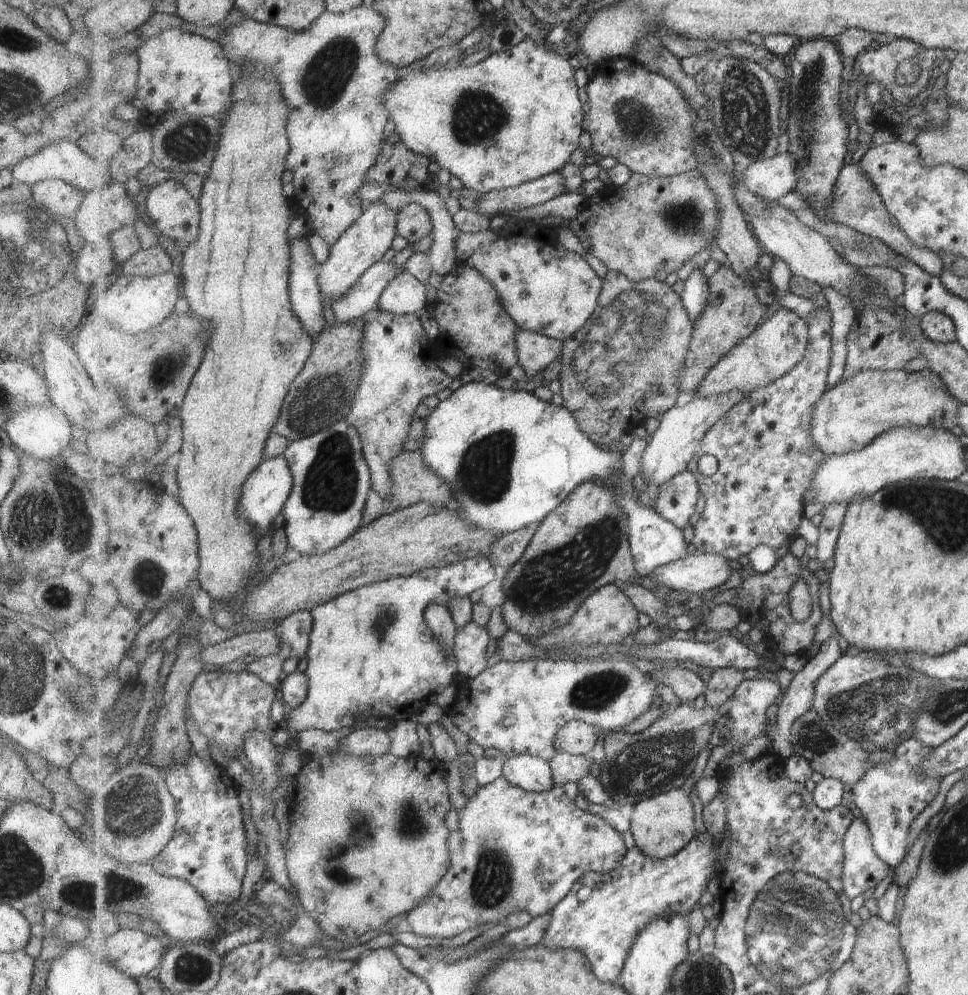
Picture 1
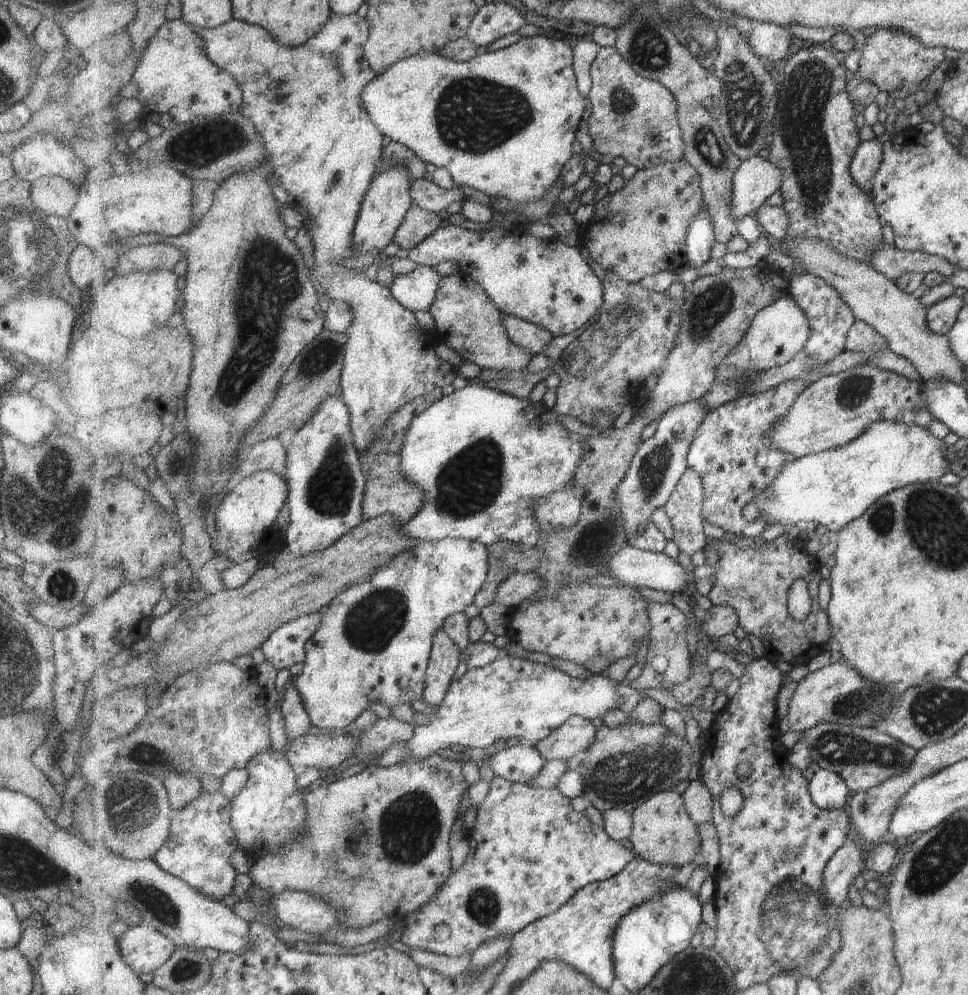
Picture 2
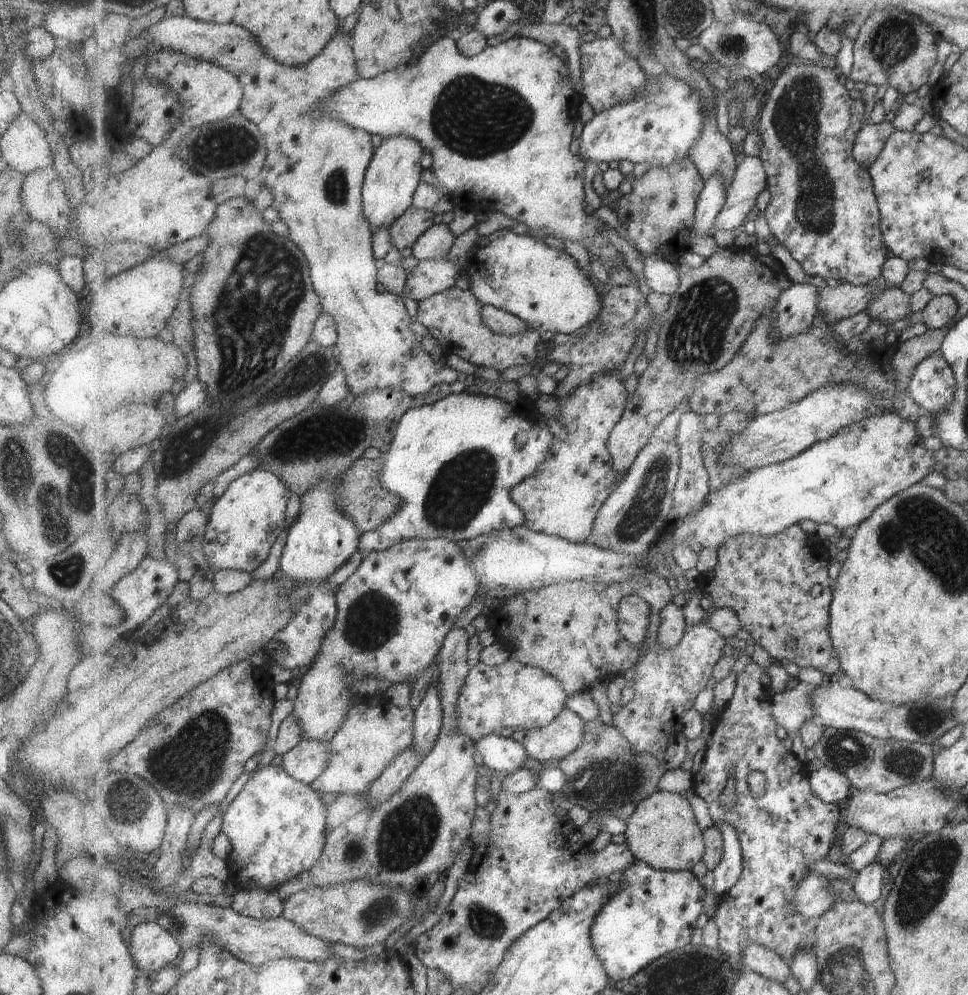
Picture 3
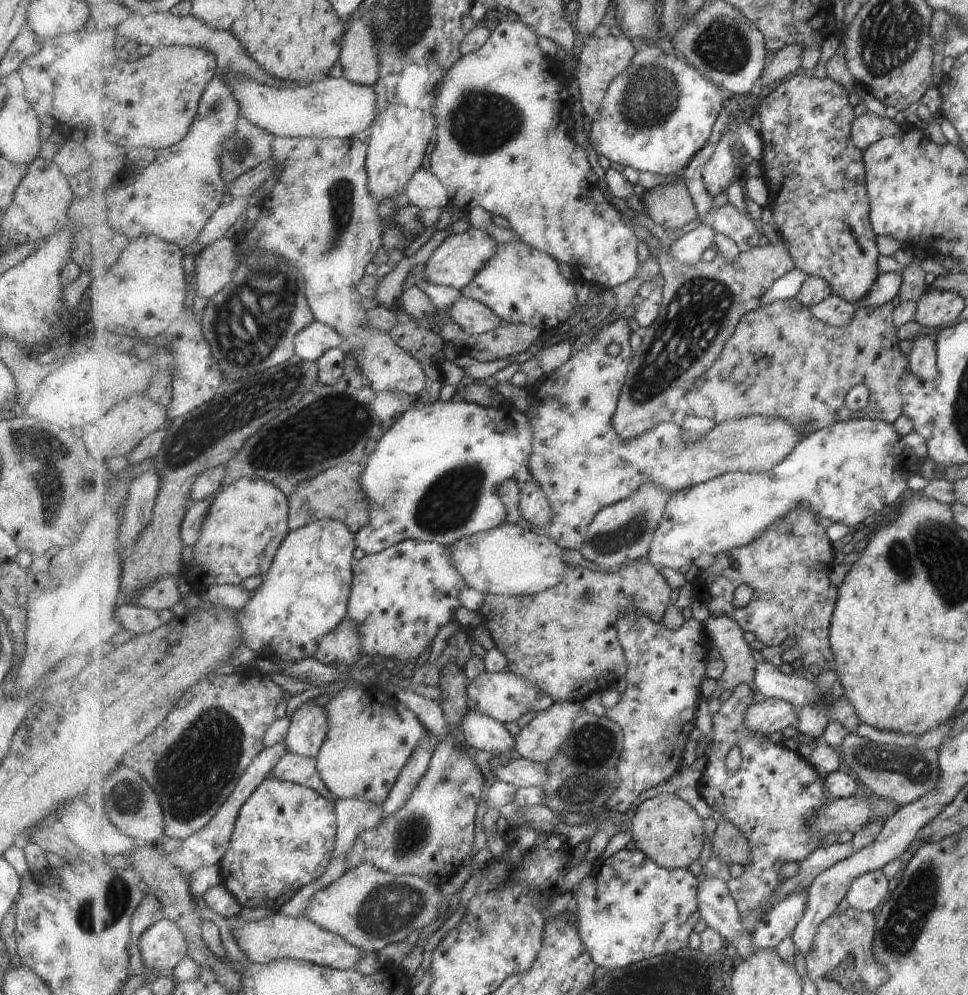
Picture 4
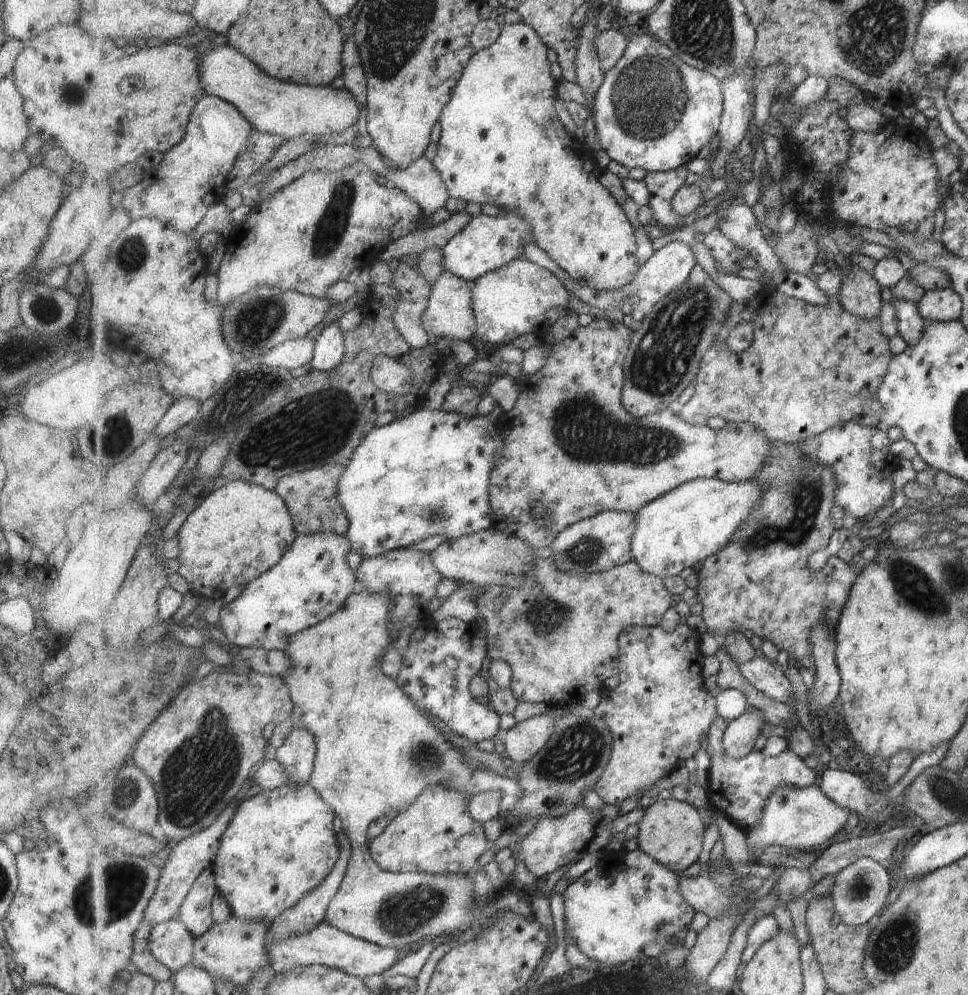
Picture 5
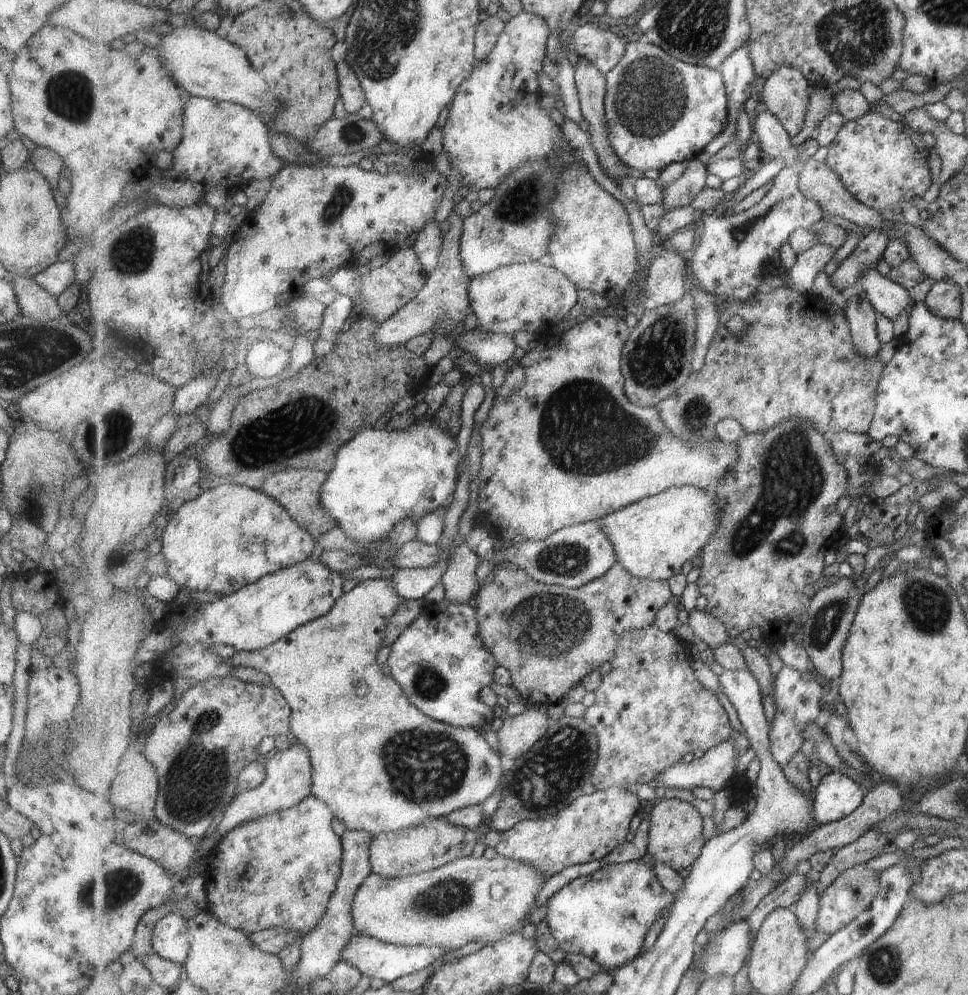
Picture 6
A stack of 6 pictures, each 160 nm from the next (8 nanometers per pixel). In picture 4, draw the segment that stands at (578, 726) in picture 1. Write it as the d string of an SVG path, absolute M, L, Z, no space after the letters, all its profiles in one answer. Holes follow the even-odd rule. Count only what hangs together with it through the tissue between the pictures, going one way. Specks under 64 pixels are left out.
M565 701L555 703L549 710L535 715L529 722L521 724L521 732L516 737L515 750L530 761L549 764L568 741L577 717L580 716L582 703Z

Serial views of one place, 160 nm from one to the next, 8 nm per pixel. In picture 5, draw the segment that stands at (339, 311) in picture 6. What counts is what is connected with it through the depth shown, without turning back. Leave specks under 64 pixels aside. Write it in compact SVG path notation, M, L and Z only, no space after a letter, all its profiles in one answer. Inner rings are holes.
M331 323L321 330L310 362L315 371L331 372L335 370L345 356L344 333L339 330L337 323Z

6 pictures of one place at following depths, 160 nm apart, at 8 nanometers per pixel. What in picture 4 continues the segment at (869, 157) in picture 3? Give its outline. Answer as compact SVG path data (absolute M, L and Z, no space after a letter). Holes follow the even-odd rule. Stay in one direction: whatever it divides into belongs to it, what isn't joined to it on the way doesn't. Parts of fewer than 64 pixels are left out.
M867 112L865 115L857 117L852 126L853 142L864 152L873 143L885 137L895 136L902 129L911 128L912 126L906 123L895 125L887 117L875 113Z

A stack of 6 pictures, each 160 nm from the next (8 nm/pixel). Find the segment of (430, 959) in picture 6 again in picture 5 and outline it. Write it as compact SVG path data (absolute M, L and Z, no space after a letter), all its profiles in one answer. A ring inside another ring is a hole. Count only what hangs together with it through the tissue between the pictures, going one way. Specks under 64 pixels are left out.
M323 921L313 930L300 935L289 935L282 939L266 937L269 958L275 974L287 973L297 967L321 965L349 973L353 978L365 978L371 974L383 974L399 960L396 948L389 948L347 934Z

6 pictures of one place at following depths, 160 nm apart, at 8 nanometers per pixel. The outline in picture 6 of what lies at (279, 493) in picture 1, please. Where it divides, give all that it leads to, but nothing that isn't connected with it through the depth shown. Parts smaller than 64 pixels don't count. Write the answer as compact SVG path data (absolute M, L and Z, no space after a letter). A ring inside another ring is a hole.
M225 484L203 492L197 499L187 502L184 506L181 506L177 513L172 516L167 528L162 534L162 552L167 558L168 575L170 578L179 584L182 589L189 591L200 591L217 594L220 597L224 595L231 595L241 590L249 584L255 584L255 582L261 580L267 575L275 574L281 569L291 568L291 566L297 566L299 562L305 562L307 558L311 558L317 554L319 545L316 539L304 527L301 527L299 523L289 514L289 512L279 503L275 498L271 498L259 490L255 490L249 486L237 485L237 484Z

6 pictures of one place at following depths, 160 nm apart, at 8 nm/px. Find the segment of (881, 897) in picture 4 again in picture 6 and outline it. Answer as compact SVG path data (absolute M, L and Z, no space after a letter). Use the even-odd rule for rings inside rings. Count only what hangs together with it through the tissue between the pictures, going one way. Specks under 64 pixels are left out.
M861 864L855 866L840 876L825 890L825 894L820 898L820 910L817 914L817 930L815 932L823 932L830 936L849 926L857 916L861 916L863 912L869 910L869 906L873 904L875 896L879 894L879 872L873 871L869 866Z

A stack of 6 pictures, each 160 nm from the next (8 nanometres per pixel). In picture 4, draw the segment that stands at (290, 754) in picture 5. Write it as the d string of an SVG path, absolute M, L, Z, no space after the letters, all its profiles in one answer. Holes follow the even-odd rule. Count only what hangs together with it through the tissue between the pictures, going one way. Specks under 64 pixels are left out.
M303 703L290 718L286 738L289 752L316 759L328 737L328 712L325 706Z

